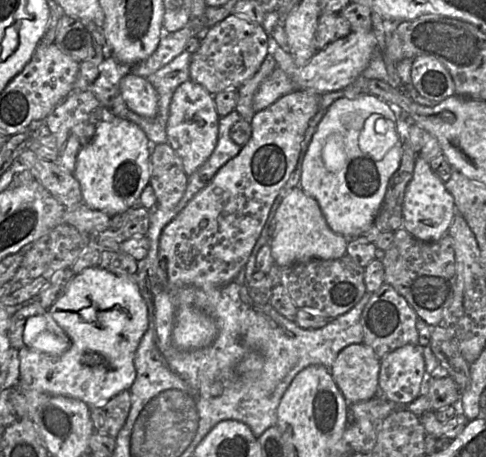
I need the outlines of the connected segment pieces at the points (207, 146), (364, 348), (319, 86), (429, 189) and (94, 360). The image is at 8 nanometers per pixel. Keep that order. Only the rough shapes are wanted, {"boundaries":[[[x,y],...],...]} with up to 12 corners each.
{"boundaries":[[[191,80],[174,92],[167,143],[187,176],[212,155],[214,96]],[[364,343],[330,372],[349,404],[380,395],[380,359]],[[373,30],[352,31],[295,64],[268,36],[268,54],[296,90],[345,89],[377,49]],[[417,157],[403,228],[422,242],[444,237],[453,196]],[[73,276],[71,345],[19,349],[19,384],[89,406],[129,390],[148,328],[134,276]]]}

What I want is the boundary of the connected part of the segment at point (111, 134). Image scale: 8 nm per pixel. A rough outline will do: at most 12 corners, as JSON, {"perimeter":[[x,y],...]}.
{"perimeter":[[108,115],[78,153],[83,203],[111,217],[139,205],[152,145]]}

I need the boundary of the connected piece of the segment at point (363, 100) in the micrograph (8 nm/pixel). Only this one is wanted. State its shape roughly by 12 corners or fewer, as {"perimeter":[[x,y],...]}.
{"perimeter":[[336,100],[300,188],[330,229],[368,230],[402,157],[397,117]]}

